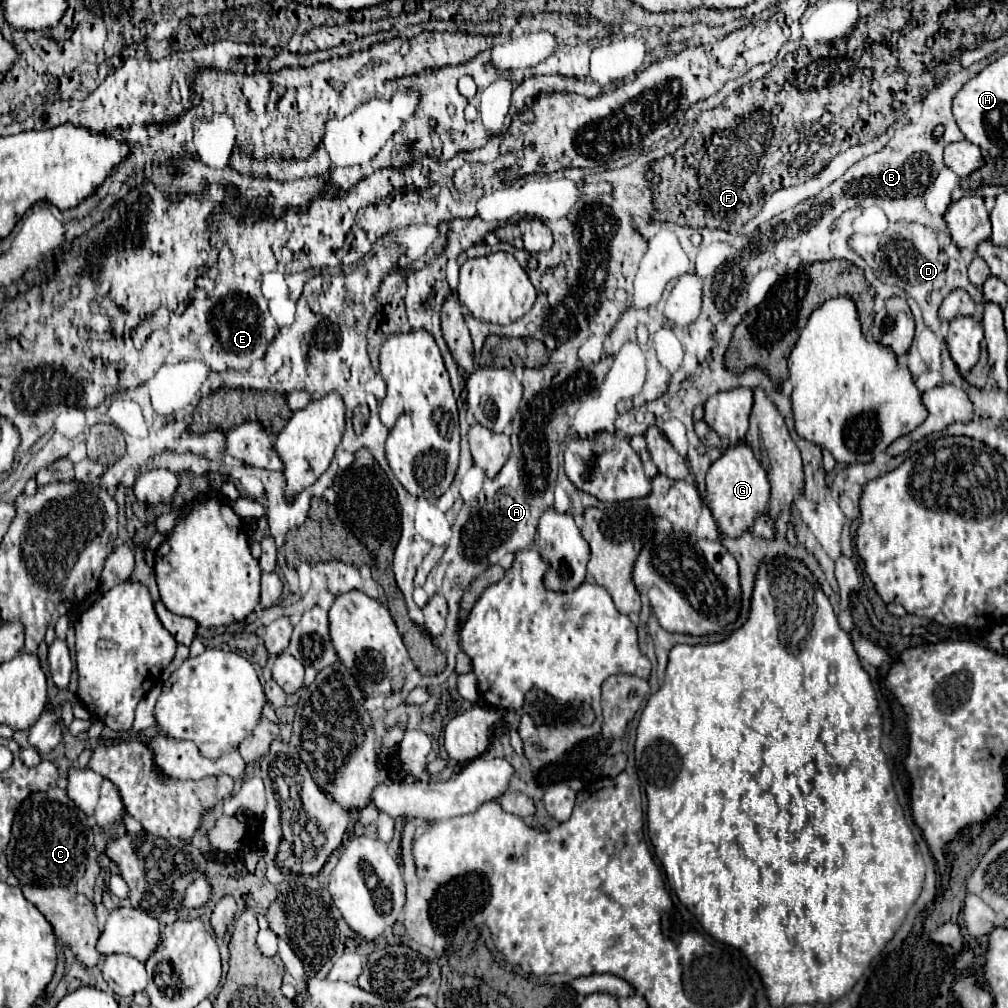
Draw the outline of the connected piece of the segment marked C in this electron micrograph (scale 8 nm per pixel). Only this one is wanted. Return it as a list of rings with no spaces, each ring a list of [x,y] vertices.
[[[52,788],[28,796],[18,808],[12,826],[12,840],[6,848],[6,860],[10,872],[20,880],[20,884],[68,888],[84,876],[92,844],[94,840],[86,814],[78,810],[62,788]]]

